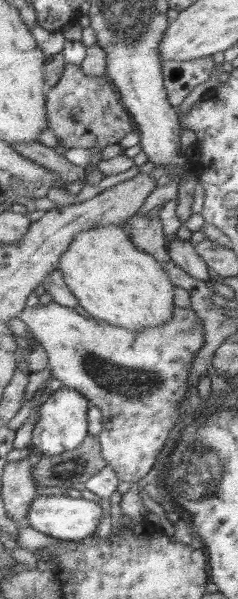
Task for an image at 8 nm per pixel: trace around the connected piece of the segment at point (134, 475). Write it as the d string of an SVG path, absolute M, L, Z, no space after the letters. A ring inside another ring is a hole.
M56 301L40 304L38 308L27 308L20 317L49 352L50 366L55 378L61 380L65 386L79 390L92 404L102 409L104 430L99 439L103 444L103 455L107 463L116 469L124 482L130 484L140 482L144 476L148 476L160 463L172 430L180 423L180 409L191 391L191 369L198 350L204 346L203 321L194 307L176 307L174 319L170 322L141 333L104 324L94 317L86 318L73 308Z

